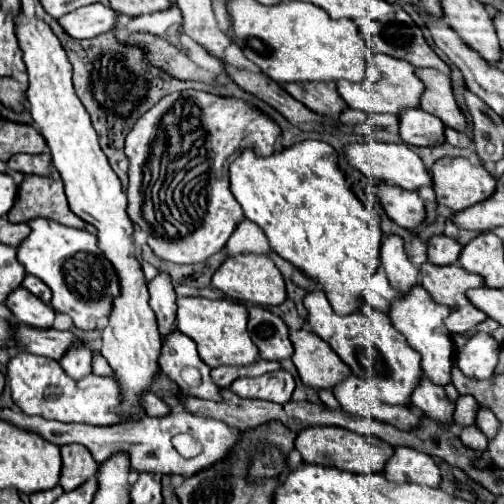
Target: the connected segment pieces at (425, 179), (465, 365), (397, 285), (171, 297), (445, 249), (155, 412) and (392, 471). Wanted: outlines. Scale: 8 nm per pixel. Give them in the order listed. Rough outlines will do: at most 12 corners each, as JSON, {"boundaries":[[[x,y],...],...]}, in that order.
{"boundaries":[[[404,143],[346,147],[352,167],[408,191],[432,173]],[[488,333],[458,353],[456,365],[470,379],[496,375],[500,345]],[[384,235],[382,269],[398,291],[418,283],[398,235]],[[168,273],[148,281],[160,335],[176,327],[176,293]],[[446,235],[430,237],[428,261],[456,265],[462,245]],[[154,393],[146,395],[146,413],[164,417],[172,411],[170,403]],[[398,447],[386,463],[392,483],[440,487],[440,469],[430,455]]]}

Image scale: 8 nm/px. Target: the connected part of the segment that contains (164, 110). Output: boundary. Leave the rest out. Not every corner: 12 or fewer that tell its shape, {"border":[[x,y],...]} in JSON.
{"border":[[208,91],[126,135],[128,215],[152,251],[202,263],[244,219],[228,167],[278,123]]}

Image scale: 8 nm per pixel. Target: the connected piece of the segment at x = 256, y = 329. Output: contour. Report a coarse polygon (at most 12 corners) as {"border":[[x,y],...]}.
{"border":[[250,307],[248,333],[260,359],[294,353],[286,323]]}

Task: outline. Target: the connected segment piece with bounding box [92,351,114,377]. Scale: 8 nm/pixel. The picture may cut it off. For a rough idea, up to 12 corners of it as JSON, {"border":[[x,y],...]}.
{"border":[[98,351],[92,353],[96,375],[112,375],[110,365]]}

